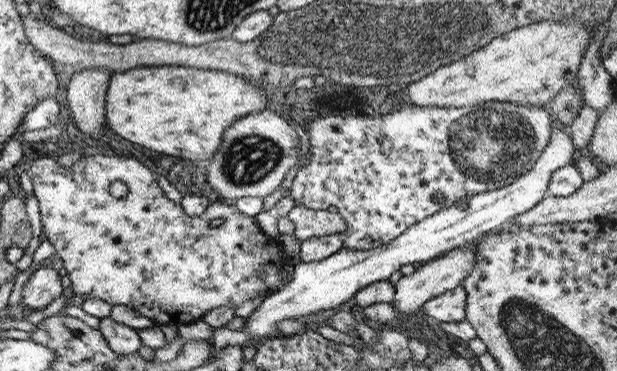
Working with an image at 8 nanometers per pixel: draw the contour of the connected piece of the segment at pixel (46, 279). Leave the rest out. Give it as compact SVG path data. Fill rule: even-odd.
M45 263L32 271L21 293L21 304L36 310L46 308L63 292L58 264Z

